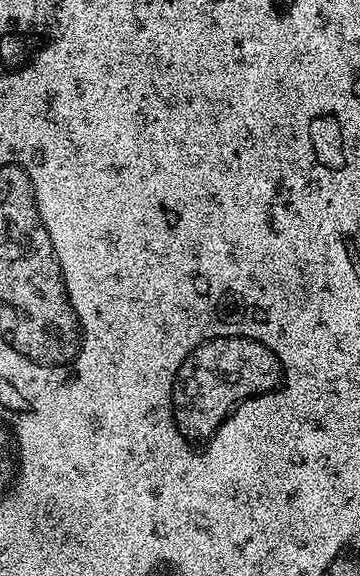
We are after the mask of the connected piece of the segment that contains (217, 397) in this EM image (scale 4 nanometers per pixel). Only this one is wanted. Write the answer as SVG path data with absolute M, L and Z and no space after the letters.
M217 336L203 342L185 359L173 379L173 393L177 396L173 420L177 423L177 431L189 428L185 438L190 442L212 439L238 404L276 389L282 376L283 369L273 351L258 340L246 336Z

